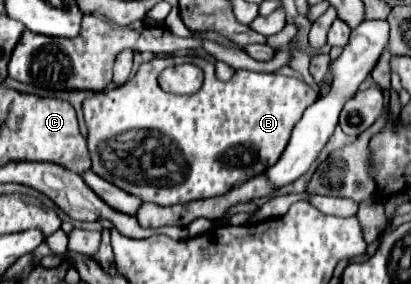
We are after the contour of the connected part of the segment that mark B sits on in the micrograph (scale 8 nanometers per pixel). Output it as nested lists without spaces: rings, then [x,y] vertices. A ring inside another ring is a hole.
[[[201,56],[155,58],[147,64],[141,64],[137,74],[121,88],[97,92],[83,102],[83,114],[89,128],[87,144],[93,162],[91,170],[121,190],[139,196],[143,202],[155,202],[159,206],[213,198],[271,168],[281,158],[295,122],[315,100],[317,92],[311,86],[307,86],[303,80],[283,74],[265,74],[237,68],[229,82],[221,82],[215,78],[213,62]],[[181,62],[193,62],[205,72],[205,82],[199,92],[177,96],[161,90],[157,82],[159,72],[165,66]]]

